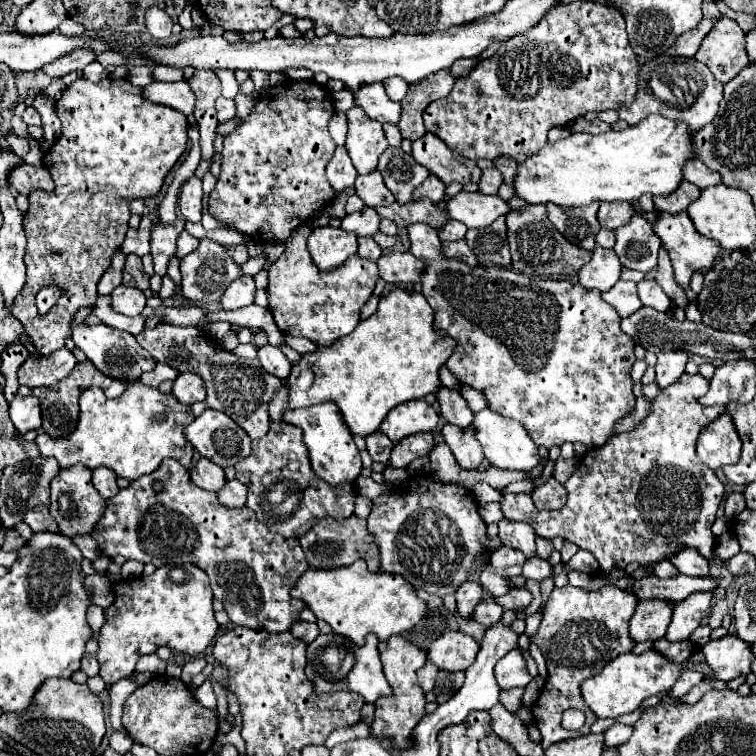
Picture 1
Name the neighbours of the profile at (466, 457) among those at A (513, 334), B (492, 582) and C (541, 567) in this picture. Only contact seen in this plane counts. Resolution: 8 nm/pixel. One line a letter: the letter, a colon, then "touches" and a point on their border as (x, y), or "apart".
A: apart
B: apart
C: apart

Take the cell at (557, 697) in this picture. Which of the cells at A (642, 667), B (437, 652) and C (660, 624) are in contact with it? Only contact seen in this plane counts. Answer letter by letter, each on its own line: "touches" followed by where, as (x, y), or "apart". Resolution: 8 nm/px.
A: touches (596, 675)
B: apart
C: touches (630, 621)

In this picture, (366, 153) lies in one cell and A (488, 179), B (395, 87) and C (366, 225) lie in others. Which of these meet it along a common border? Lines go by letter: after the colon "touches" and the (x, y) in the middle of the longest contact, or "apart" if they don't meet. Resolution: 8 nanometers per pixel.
A: apart
B: apart
C: apart

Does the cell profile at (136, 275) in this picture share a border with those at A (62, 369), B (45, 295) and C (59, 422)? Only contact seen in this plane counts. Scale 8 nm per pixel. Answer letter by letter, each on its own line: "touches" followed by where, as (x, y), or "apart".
A: apart
B: apart
C: apart

